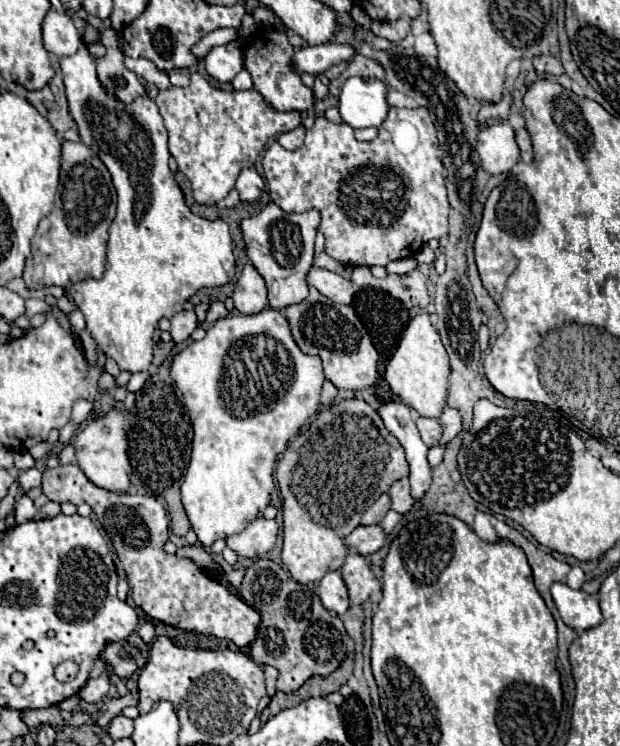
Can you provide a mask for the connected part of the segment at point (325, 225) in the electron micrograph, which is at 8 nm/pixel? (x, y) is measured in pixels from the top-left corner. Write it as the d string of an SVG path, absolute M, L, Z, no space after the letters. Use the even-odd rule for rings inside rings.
M390 107L378 137L370 143L356 141L350 125L318 117L314 127L306 131L306 139L300 149L286 151L272 141L264 153L262 165L270 197L286 213L302 213L312 207L320 211L320 231L326 237L326 253L342 265L384 267L390 261L416 255L430 239L440 239L448 233L448 199L442 175L442 151L438 147L434 123L424 107Z

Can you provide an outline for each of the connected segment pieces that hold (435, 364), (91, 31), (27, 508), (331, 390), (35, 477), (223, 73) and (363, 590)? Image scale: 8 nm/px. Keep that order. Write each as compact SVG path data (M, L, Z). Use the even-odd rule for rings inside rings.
M418 313L404 329L398 349L386 361L384 379L392 393L396 393L408 407L416 409L422 417L438 417L446 405L450 363L438 331L432 327L428 313Z
M84 21L84 31L84 39L88 45L98 43L101 40L102 33L90 21Z
M20 495L20 497L16 499L16 509L14 509L16 523L26 523L26 521L30 521L30 519L38 519L36 515L38 515L38 511L36 511L32 499L28 499L26 495Z
M324 381L322 391L320 391L320 403L322 403L322 405L330 405L330 403L334 401L336 393L338 393L338 389L336 389L330 381Z
M36 467L22 471L20 477L18 477L20 489L22 489L22 491L28 491L28 489L32 489L32 487L40 487L40 477L42 477L42 473L40 473Z
M238 41L226 43L220 47L212 47L204 57L206 71L218 83L230 83L244 67L242 67L242 51Z
M348 553L346 563L342 565L340 573L342 573L342 579L348 587L350 601L354 605L364 603L370 597L370 593L380 591L380 581L376 579L376 575L366 565L366 559L358 553Z

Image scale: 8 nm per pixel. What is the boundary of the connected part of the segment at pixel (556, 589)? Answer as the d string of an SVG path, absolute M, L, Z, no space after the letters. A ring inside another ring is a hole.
M554 583L550 587L550 593L562 621L576 633L582 633L602 623L596 595L584 593L582 589L570 589L566 583Z

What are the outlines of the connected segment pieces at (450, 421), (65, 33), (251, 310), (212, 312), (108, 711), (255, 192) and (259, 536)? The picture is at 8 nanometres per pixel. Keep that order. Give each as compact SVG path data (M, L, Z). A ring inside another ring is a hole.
M446 407L444 409L444 421L440 421L440 423L442 423L442 437L440 437L438 445L446 445L462 429L462 419L460 419L460 415L458 415L456 409Z
M50 9L44 17L42 39L44 39L44 49L56 53L58 57L74 55L82 43L74 21L66 13L58 13L54 9Z
M250 263L244 265L242 275L234 285L232 299L234 299L234 307L242 315L256 315L268 307L264 279L258 275L258 271Z
M214 301L214 303L210 305L210 309L208 309L208 315L206 315L206 323L214 323L214 321L218 321L218 319L226 317L226 315L228 315L228 311L226 311L224 303L220 303L220 301Z
M129 692L125 696L110 699L110 701L104 701L102 707L100 707L100 711L96 713L96 725L100 725L100 727L108 727L110 721L112 721L124 707L137 706L138 700L139 695L137 692Z
M246 167L240 171L236 179L236 189L242 201L256 201L264 191L264 179L258 175L254 167Z
M258 517L246 531L240 535L232 535L226 539L226 545L238 555L238 557L248 557L248 559L258 559L264 557L274 545L278 537L278 525L276 521Z

